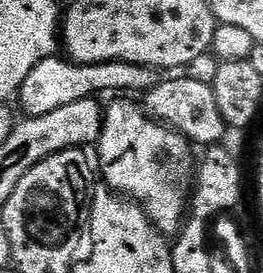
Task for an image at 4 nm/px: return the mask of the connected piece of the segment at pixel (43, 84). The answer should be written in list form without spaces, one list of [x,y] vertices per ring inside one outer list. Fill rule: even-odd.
[[[62,56],[45,58],[28,72],[24,84],[18,89],[16,102],[22,105],[26,118],[48,116],[48,112],[56,112],[56,108],[65,108],[68,104],[76,104],[76,100],[98,98],[102,94],[130,92],[126,90],[151,90],[160,81],[159,71],[151,66],[128,64],[127,62],[105,62],[104,64],[79,66]]]

